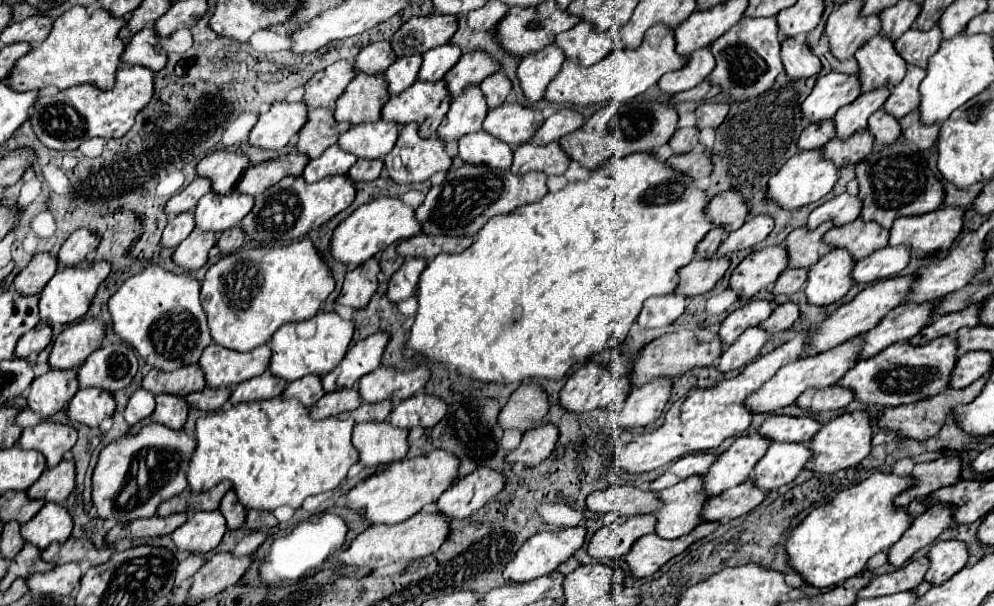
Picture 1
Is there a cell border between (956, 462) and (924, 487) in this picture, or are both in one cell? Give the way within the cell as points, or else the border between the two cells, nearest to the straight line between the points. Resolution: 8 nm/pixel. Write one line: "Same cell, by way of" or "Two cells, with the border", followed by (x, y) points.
Same cell, by way of (937, 472)

